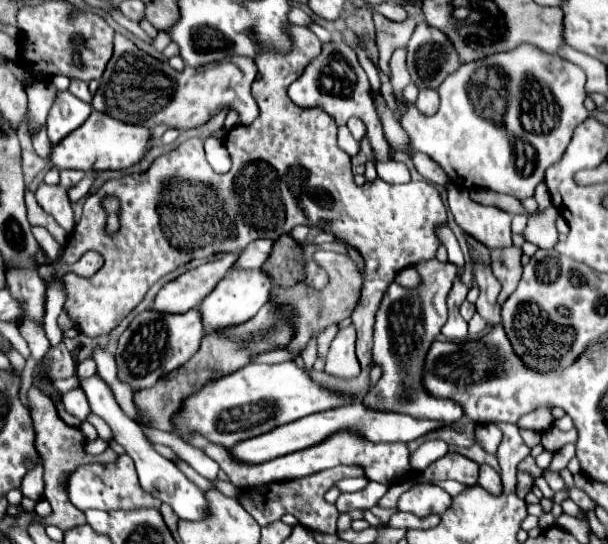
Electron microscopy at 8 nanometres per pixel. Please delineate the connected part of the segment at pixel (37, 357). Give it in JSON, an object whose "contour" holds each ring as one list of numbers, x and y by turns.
{"contour":[[22,320,20,324,18,324,18,328,20,328,20,334,24,336,24,340,28,342,28,346,30,346,30,358,26,360,26,368,24,368,24,374,22,374,22,378,24,378,24,384,22,384,22,400,24,400,24,404,28,406,28,402,26,402,26,390,30,388,30,376,32,376,32,370,34,370,34,366,42,360,42,356,48,352,48,340,46,340,46,336,44,336,44,328,42,326,38,326,38,324,34,324,32,320]]}

